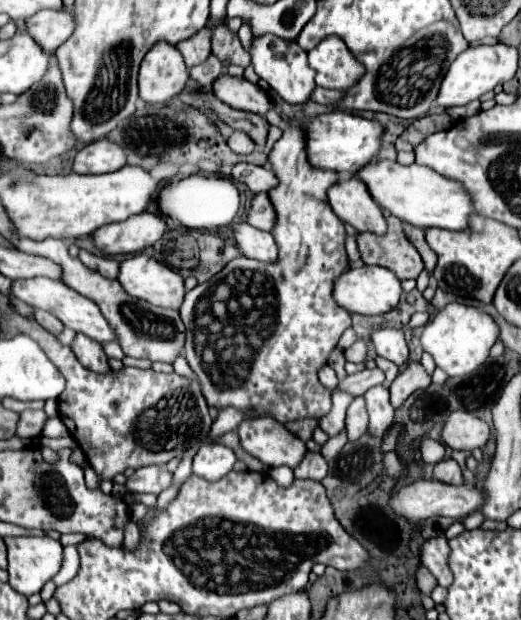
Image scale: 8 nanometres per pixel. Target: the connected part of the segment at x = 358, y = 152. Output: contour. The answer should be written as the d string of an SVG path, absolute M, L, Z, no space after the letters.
M340 109L310 119L306 123L306 131L308 131L310 163L314 167L332 169L336 173L350 173L350 175L356 175L362 167L376 161L384 137L384 127L380 123Z

